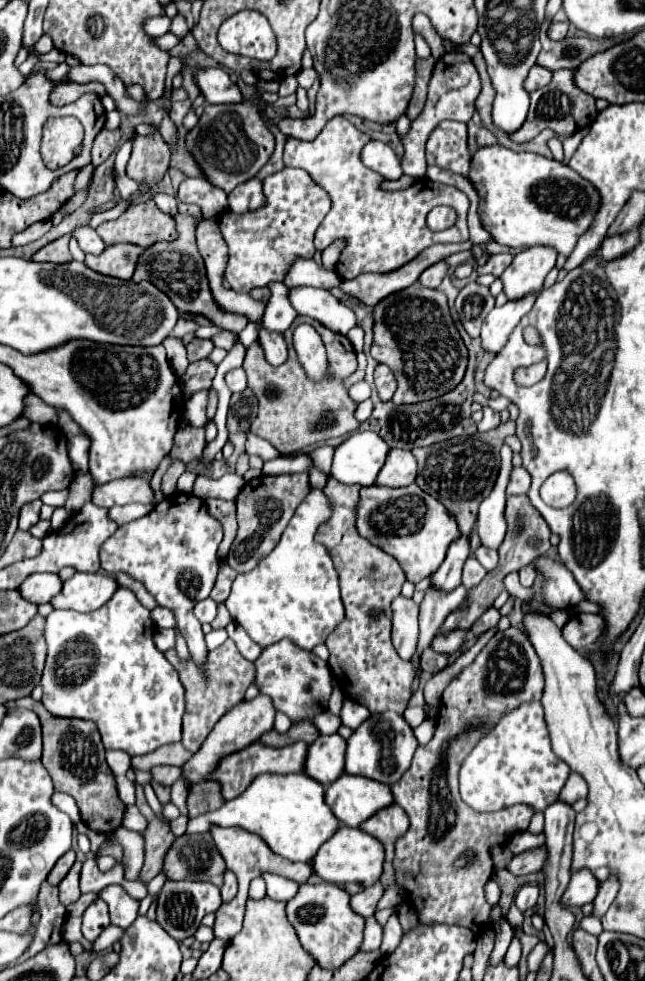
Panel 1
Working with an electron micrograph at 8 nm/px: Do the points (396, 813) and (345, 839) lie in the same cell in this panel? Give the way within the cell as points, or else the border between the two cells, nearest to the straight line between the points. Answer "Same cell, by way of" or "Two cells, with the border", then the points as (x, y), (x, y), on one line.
Two cells, with the border (360, 828), (375, 839), (379, 839), (384, 845), (385, 862), (380, 881)

